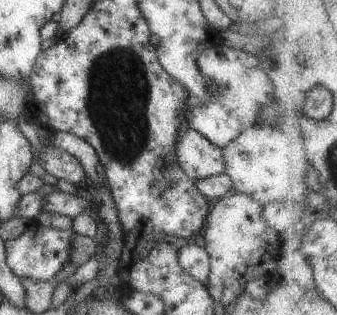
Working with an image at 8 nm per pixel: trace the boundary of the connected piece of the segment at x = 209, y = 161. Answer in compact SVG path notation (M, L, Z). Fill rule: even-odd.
M187 126L179 129L181 135L174 145L178 166L191 181L220 174L224 171L222 149Z

